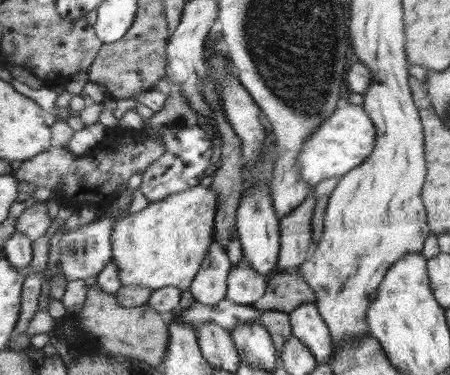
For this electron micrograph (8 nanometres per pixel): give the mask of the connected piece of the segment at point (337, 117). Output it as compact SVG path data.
M352 104L338 107L330 118L326 118L326 122L322 122L322 126L318 126L318 130L314 130L314 134L306 138L306 143L302 144L302 150L298 152L298 162L294 164L294 168L313 187L326 178L340 178L362 165L372 155L375 145L377 128L364 107Z

